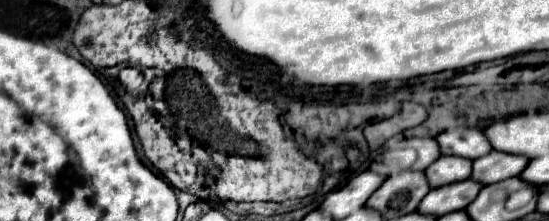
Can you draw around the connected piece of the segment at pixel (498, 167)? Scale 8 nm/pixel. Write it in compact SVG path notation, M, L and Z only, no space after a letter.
M492 150L490 154L473 161L472 178L486 186L490 182L500 182L512 176L520 176L526 164L528 158L522 154L506 154Z

